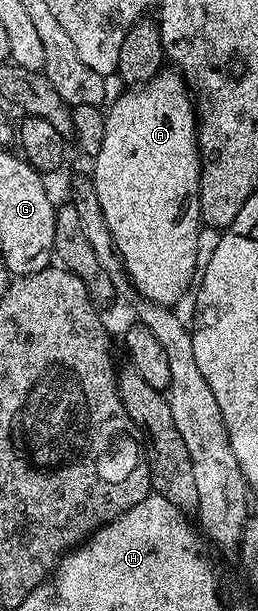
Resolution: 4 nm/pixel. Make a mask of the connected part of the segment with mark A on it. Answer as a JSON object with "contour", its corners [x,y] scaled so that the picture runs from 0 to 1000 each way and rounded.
{"contour":[[[674,116],[609,119],[574,136],[473,151],[488,152],[465,154],[411,185],[403,234],[388,234],[388,247],[357,259],[372,326],[504,460],[539,483],[597,499],[674,502],[717,483],[721,471],[748,460],[756,465],[775,440],[767,368],[787,367],[775,345],[783,260],[767,254],[760,173],[717,131]]]}

